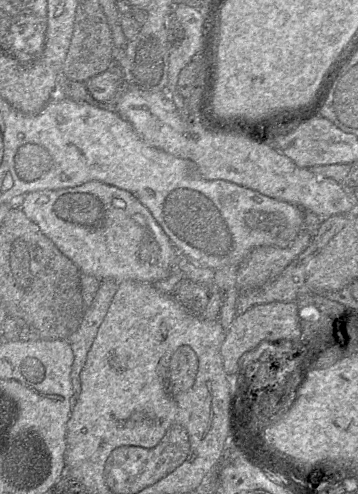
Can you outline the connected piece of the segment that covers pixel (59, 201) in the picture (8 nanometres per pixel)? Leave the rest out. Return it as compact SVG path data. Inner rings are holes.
M98 181L58 190L39 190L16 200L24 214L34 222L58 250L83 274L101 281L139 281L154 283L168 278L175 271L178 251L149 210L131 193Z

